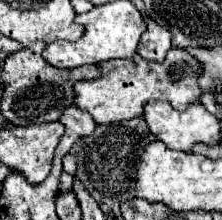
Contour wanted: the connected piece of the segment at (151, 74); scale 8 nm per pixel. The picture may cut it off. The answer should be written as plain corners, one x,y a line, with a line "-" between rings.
169,49
163,63
145,61
139,55
129,59
113,59
99,65
101,77
93,81
77,81
75,105
87,111
95,123
109,125
115,121
125,121
143,115
143,105
151,99
161,99
171,103
173,109
183,111
201,97
201,87
197,85
199,63
183,49

